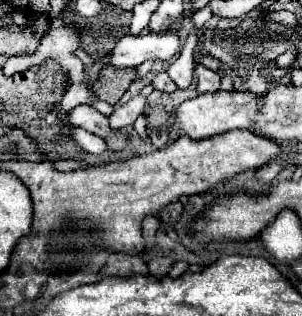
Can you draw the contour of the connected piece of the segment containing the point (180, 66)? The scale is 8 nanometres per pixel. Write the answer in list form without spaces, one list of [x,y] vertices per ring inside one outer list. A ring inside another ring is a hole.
[[[190,30],[184,46],[182,46],[182,52],[180,56],[172,62],[172,66],[168,68],[168,74],[170,78],[176,82],[178,88],[188,88],[192,82],[194,82],[194,58],[192,58],[192,48],[196,46],[198,42],[198,36],[194,30]]]

